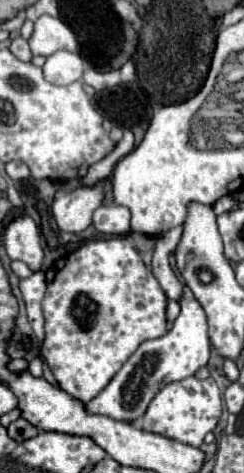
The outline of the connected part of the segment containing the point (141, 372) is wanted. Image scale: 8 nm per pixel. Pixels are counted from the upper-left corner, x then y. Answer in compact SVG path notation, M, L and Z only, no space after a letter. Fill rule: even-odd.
M183 285L183 295L179 297L181 313L175 319L171 331L167 331L163 337L149 339L139 345L139 349L127 359L127 363L121 367L121 371L109 381L109 385L89 403L85 403L87 413L91 415L105 415L111 419L125 421L127 417L141 419L145 413L145 407L153 399L161 387L173 381L181 381L185 377L191 377L197 369L205 367L211 355L211 345L207 339L207 323L205 323L205 311L197 303L193 291Z

